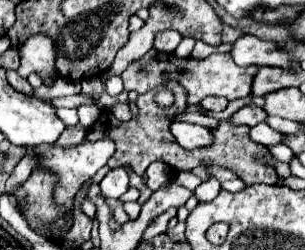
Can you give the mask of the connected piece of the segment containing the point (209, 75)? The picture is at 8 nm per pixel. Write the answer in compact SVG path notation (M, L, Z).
M149 50L149 54L145 54L145 58L133 62L123 72L123 84L125 84L127 92L135 90L137 94L145 94L147 90L157 88L165 80L175 80L189 92L189 104L199 104L205 96L223 96L227 100L249 96L255 72L257 72L257 66L241 68L233 62L231 54L211 54L205 60L193 60L193 58L181 60L181 58L175 58L173 54Z

